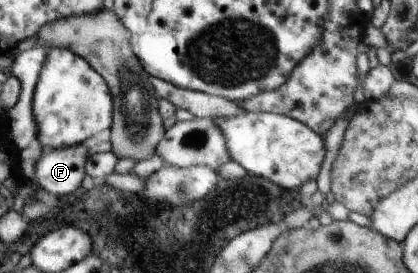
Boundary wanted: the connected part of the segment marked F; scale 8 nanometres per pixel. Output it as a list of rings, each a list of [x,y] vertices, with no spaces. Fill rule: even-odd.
[[[77,144],[69,148],[44,150],[36,163],[33,181],[56,197],[75,192],[85,178],[86,148],[85,144]]]

